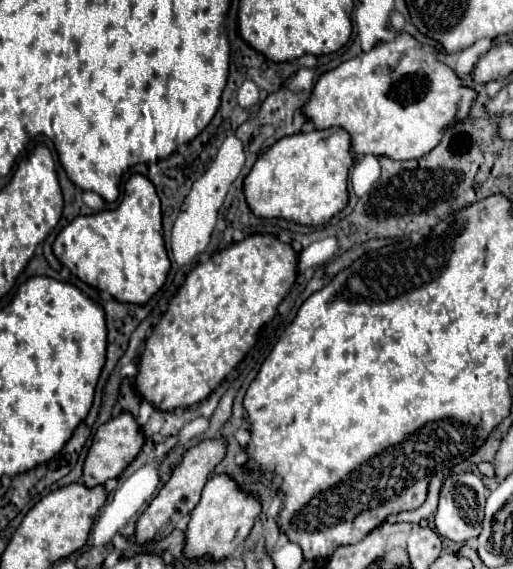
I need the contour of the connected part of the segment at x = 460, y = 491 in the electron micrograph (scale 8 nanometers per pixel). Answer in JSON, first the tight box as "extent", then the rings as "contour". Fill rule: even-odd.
{"extent":[434,473,486,545],"contour":[[[462,473],[456,477],[448,477],[442,485],[440,505],[438,505],[438,511],[434,515],[438,535],[442,535],[458,545],[464,545],[468,539],[476,539],[482,533],[484,503],[486,503],[486,487],[478,475]]]}

